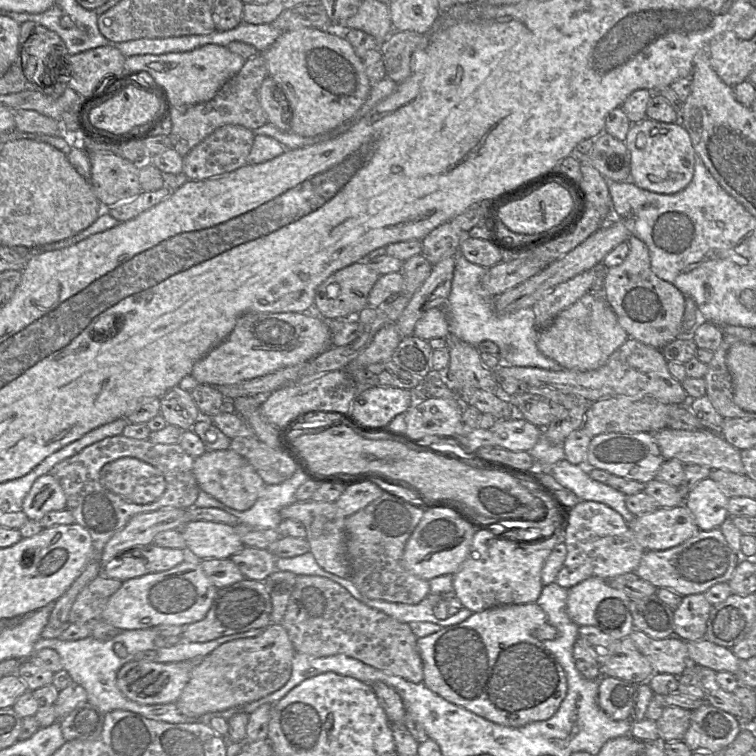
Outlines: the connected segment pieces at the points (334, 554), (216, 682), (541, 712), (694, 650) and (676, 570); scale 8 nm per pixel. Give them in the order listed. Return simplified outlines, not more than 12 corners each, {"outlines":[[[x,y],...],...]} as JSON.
{"outlines":[[[295,501],[318,565],[350,579],[345,516],[336,503]],[[281,624],[198,661],[175,702],[197,718],[287,683]],[[536,602],[418,638],[424,685],[502,726],[568,684]],[[705,638],[687,641],[692,663],[736,674],[740,659]],[[720,528],[645,551],[634,573],[681,596],[728,583],[741,558]]]}

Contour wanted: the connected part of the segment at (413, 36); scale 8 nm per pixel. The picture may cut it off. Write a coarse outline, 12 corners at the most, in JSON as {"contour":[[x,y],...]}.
{"contour":[[393,31],[380,44],[386,78],[402,83],[425,34]]}

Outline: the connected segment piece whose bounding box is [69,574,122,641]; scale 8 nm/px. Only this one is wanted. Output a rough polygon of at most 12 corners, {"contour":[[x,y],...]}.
{"contour":[[101,574],[77,596],[70,624],[107,641],[121,633],[103,618],[122,581]]}

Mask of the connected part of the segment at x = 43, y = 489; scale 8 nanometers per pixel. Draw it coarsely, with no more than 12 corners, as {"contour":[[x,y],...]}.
{"contour":[[39,477],[23,502],[29,520],[65,510],[60,483]]}

